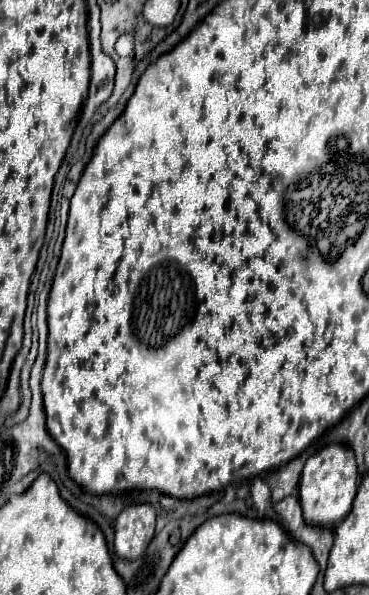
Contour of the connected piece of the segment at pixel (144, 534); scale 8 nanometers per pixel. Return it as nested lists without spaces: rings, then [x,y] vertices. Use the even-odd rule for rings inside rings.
[[[151,504],[127,506],[115,520],[115,552],[123,560],[141,558],[155,534],[155,508]]]

